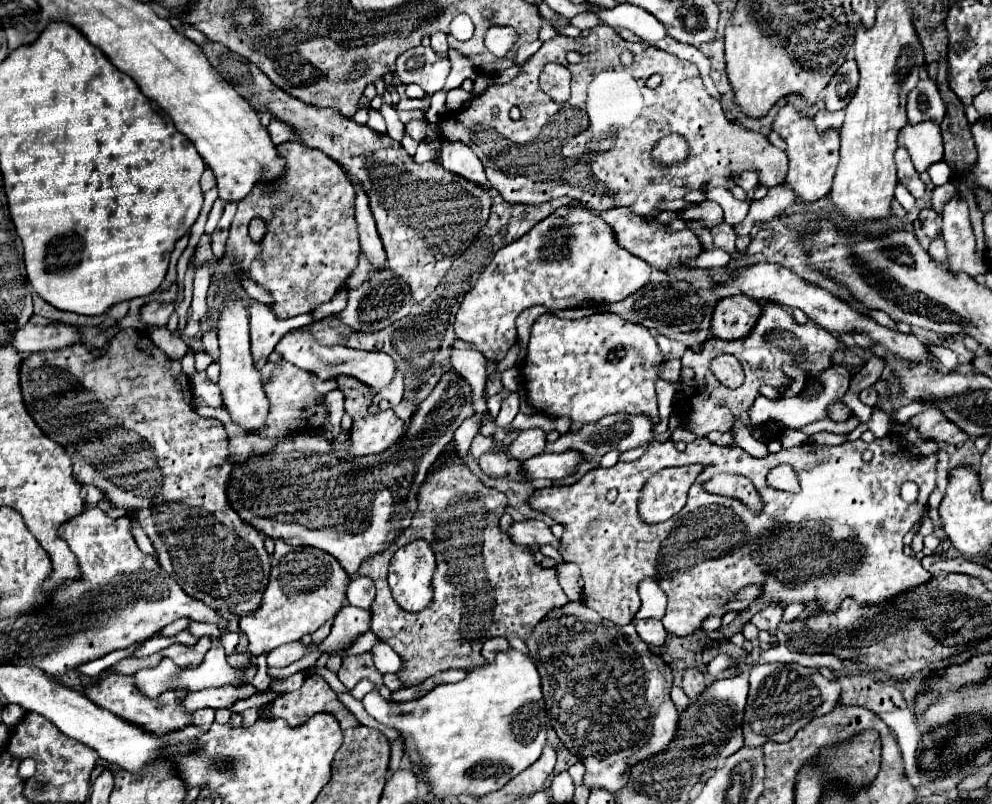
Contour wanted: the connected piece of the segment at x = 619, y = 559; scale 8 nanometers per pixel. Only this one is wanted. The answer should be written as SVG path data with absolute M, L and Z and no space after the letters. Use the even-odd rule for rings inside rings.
M894 434L894 438L892 436L876 438L872 444L866 444L862 440L854 440L854 442L846 442L842 446L818 446L816 448L816 444L806 442L802 446L790 448L790 450L782 448L780 452L768 454L766 458L752 458L742 448L718 446L718 444L712 444L708 438L694 440L692 444L686 446L684 452L678 452L672 442L664 442L664 444L650 442L646 452L638 460L618 462L612 468L590 470L582 480L578 480L572 486L548 486L548 488L534 490L534 494L528 498L528 504L532 510L544 512L546 516L554 518L560 526L564 526L560 556L564 558L564 562L574 562L580 566L582 578L584 578L582 602L588 608L596 610L602 618L612 620L618 626L626 626L632 622L634 614L640 608L638 582L646 576L654 576L668 596L668 610L662 618L664 628L674 636L688 636L702 626L702 620L708 614L712 614L720 606L726 606L726 602L732 600L736 596L736 592L748 584L762 584L764 586L764 594L760 596L760 600L774 600L778 604L806 602L808 608L804 614L814 614L816 610L836 610L836 606L840 606L840 602L848 596L856 598L856 602L886 602L888 598L894 598L902 590L908 590L912 586L928 582L930 572L926 572L922 568L920 560L904 554L904 536L912 530L914 524L922 522L922 514L926 512L924 504L926 504L928 496L932 494L932 490L936 488L938 458L936 458L936 454L924 456L920 460L910 458L908 454L904 454L900 450L898 444L900 444L900 438L896 434ZM864 450L872 450L874 458L870 462L862 460ZM692 454L706 454L706 470L702 470L698 480L692 484L692 488L688 492L686 506L664 524L652 524L652 526L644 524L638 516L638 496L640 496L642 484L654 472L658 472L658 468L690 464L686 460L692 460ZM778 464L790 464L794 468L801 488L798 494L792 494L786 498L786 492L774 490L766 484L766 474ZM720 472L734 472L734 474L750 478L754 482L758 494L764 498L764 510L756 516L750 510L744 510L744 504L740 504L740 502L734 502L730 498L722 498L716 494L708 494L702 488L702 484L712 474L720 474ZM906 480L916 482L920 488L916 502L904 502L900 496L900 486ZM610 490L618 490L618 498L612 504L606 500L606 494ZM818 490L828 490L828 492L834 490L832 492L834 498L820 500L822 494ZM844 502L866 504L866 512L862 510L860 514L854 514L854 510L852 510L852 520L842 524L848 528L828 528L828 526L832 526L834 520L828 518L830 512L826 512L824 506L842 506ZM846 532L850 534L848 546L856 544L858 550L848 548L848 554L854 558L834 558L834 554L838 556L838 552L842 556L842 550L834 550L834 548L838 544L842 544L842 540L848 540ZM818 538L820 538L820 542L826 542L826 544L818 544L818 546L832 550L832 552L822 552L818 548L814 552L812 552L812 548L808 550L808 546L816 546Z

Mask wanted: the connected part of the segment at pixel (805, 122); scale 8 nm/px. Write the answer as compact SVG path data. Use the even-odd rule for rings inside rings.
M792 104L784 106L774 122L774 130L784 138L786 146L788 146L788 160L790 160L790 168L788 168L788 176L786 176L786 184L796 190L798 196L802 196L802 200L806 204L814 204L820 198L824 198L830 192L834 174L836 174L836 166L838 166L838 150L840 150L840 134L836 130L828 132L826 138L822 138L816 128L814 122L808 116L802 116L794 110Z

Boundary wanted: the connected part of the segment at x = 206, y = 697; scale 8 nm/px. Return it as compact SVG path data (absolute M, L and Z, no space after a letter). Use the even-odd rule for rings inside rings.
M252 684L246 686L220 686L220 688L208 688L200 692L190 692L184 700L186 710L196 710L196 708L232 708L234 702L250 698L256 694L256 688Z

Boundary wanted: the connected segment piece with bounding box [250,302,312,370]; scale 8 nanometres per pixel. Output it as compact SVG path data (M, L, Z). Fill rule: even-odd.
M252 302L250 304L250 336L252 336L252 356L254 356L256 368L260 370L268 362L268 356L272 354L278 340L286 332L307 326L311 321L312 313L280 320L266 304Z

